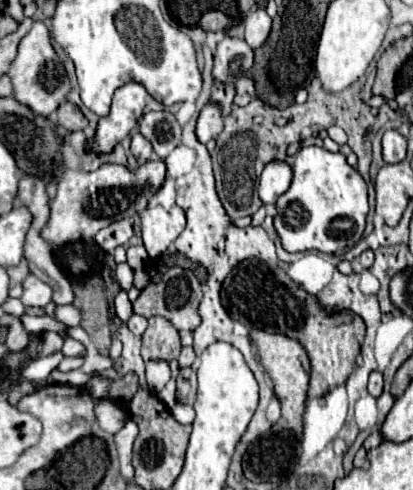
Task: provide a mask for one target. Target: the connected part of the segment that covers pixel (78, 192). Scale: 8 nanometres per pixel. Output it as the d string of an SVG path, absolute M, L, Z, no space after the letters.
M162 158L138 162L136 168L122 164L102 164L94 172L64 170L62 180L58 182L58 192L50 204L50 220L44 226L42 236L54 246L92 238L100 228L106 228L116 220L140 214L162 188L164 180L166 162Z

